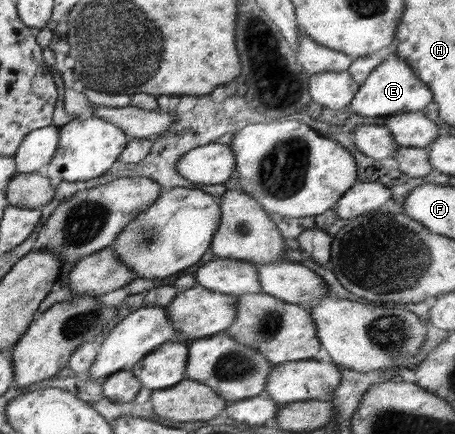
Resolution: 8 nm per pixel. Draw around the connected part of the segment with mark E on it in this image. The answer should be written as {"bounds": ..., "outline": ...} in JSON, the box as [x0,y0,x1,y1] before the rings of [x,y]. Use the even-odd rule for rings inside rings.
{"bounds":[350,53,433,117],"outline":[[[395,53],[389,55],[374,71],[368,75],[367,80],[361,84],[350,101],[351,108],[356,117],[388,117],[404,114],[412,111],[425,111],[426,107],[433,102],[430,88],[412,71],[412,68]]]}

